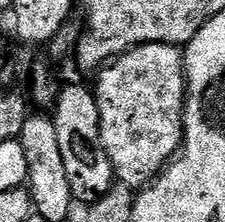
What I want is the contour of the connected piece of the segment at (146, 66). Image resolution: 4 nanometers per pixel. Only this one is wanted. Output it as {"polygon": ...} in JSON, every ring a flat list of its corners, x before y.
{"polygon":[[139,45,137,49,123,53,115,61,103,66,98,76,100,78,94,84,94,92,100,116,102,147,112,164,115,180,121,186,139,191,151,185,164,172,164,166,179,153,184,144,184,54,179,45]]}

